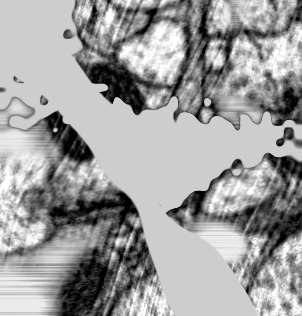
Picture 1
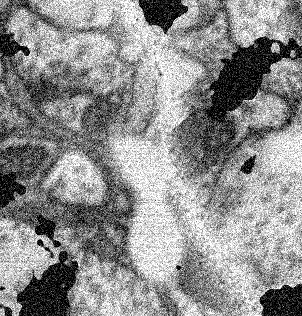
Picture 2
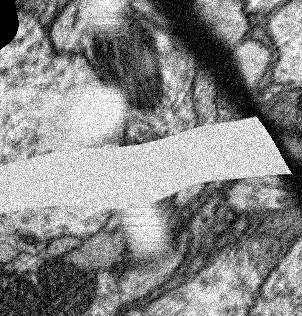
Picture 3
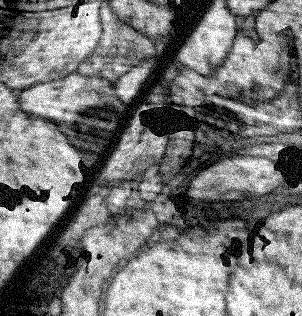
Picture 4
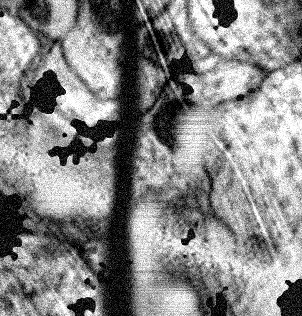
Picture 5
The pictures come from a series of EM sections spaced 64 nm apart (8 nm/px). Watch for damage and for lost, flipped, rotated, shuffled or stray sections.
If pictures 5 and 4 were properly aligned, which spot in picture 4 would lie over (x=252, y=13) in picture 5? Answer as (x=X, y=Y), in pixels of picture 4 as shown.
(x=53, y=37)

